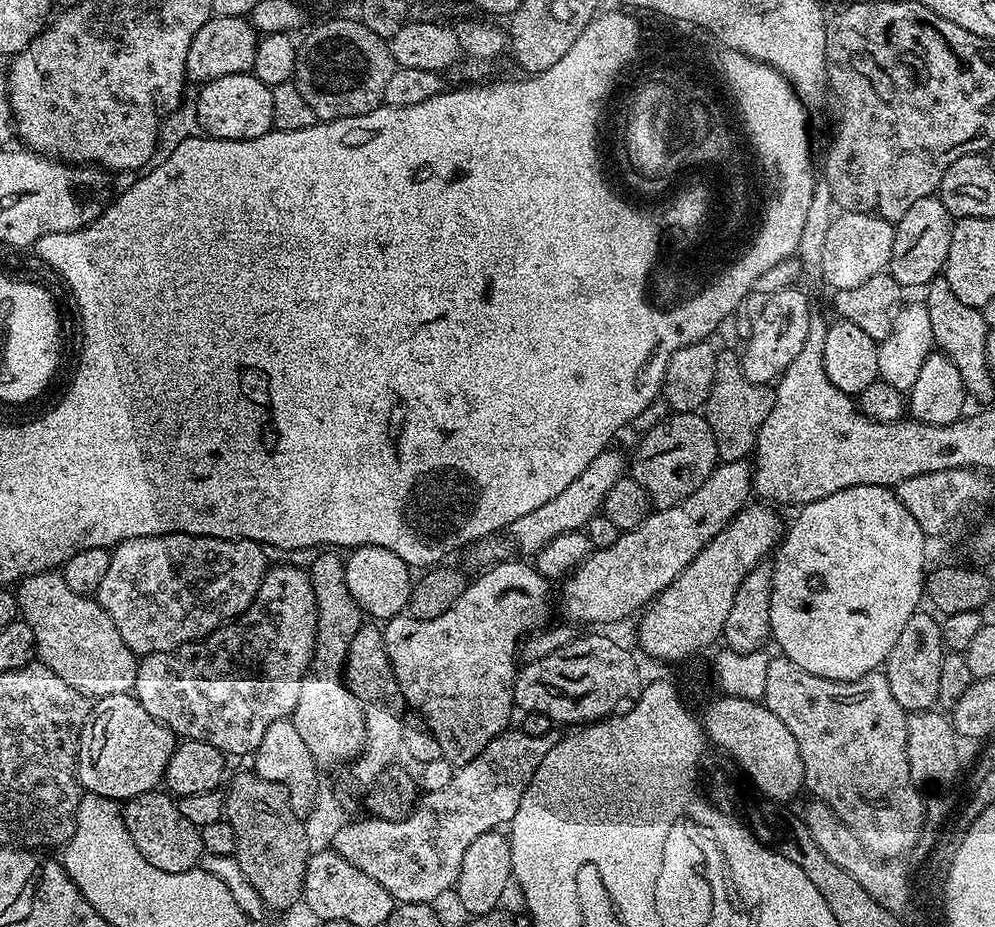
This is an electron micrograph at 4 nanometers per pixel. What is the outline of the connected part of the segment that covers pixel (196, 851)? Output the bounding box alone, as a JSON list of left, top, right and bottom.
[122,791,205,874]

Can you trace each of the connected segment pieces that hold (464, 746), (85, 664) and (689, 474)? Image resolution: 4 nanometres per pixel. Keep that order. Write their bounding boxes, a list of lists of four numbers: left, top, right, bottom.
[[383,560,550,766],[15,571,138,698],[630,412,718,509]]

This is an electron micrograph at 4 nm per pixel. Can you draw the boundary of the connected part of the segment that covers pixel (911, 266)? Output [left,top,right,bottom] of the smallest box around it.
[886,194,954,289]

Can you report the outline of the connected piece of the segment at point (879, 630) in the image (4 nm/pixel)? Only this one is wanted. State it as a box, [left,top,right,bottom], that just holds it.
[770,486,926,680]

